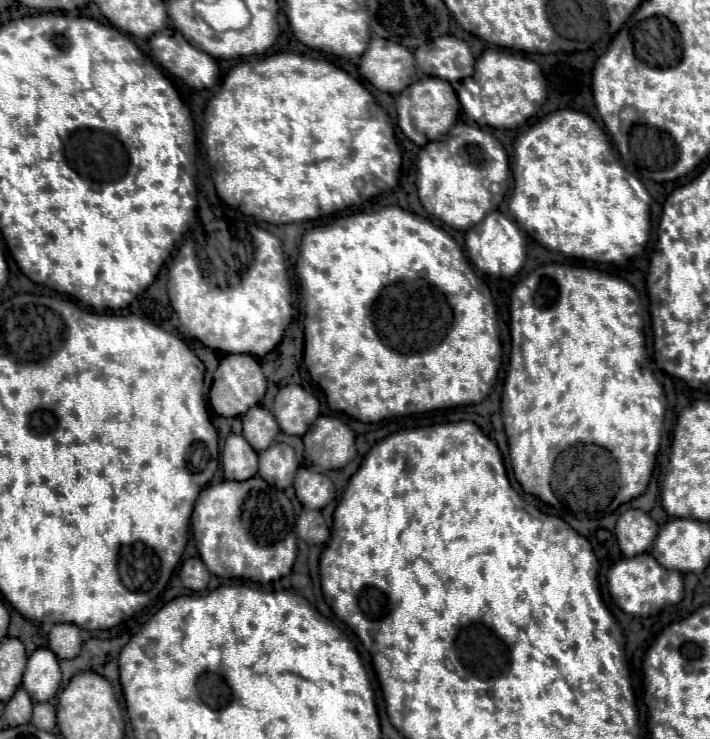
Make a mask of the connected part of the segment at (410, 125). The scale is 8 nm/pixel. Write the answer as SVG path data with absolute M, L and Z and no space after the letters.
M425 76L417 82L413 82L407 90L403 90L396 98L397 124L403 130L407 138L411 138L415 144L423 146L429 140L439 140L449 132L449 128L455 124L459 116L459 100L453 90L453 86L447 80Z

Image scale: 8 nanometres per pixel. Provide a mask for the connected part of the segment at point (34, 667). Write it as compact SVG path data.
M37 648L27 662L27 670L23 674L23 688L31 696L33 702L53 700L61 682L59 660L51 650Z

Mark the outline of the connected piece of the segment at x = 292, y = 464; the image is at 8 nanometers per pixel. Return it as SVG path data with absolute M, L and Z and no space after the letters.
M273 444L259 454L259 476L279 490L285 490L293 484L297 468L297 456L287 444Z

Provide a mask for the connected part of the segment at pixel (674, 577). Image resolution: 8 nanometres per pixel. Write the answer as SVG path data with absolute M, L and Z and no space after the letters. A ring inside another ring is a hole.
M639 554L635 558L621 558L615 562L607 574L609 594L615 604L633 616L653 616L661 612L665 606L677 604L683 598L683 574L677 570L667 570L655 562L651 554Z

